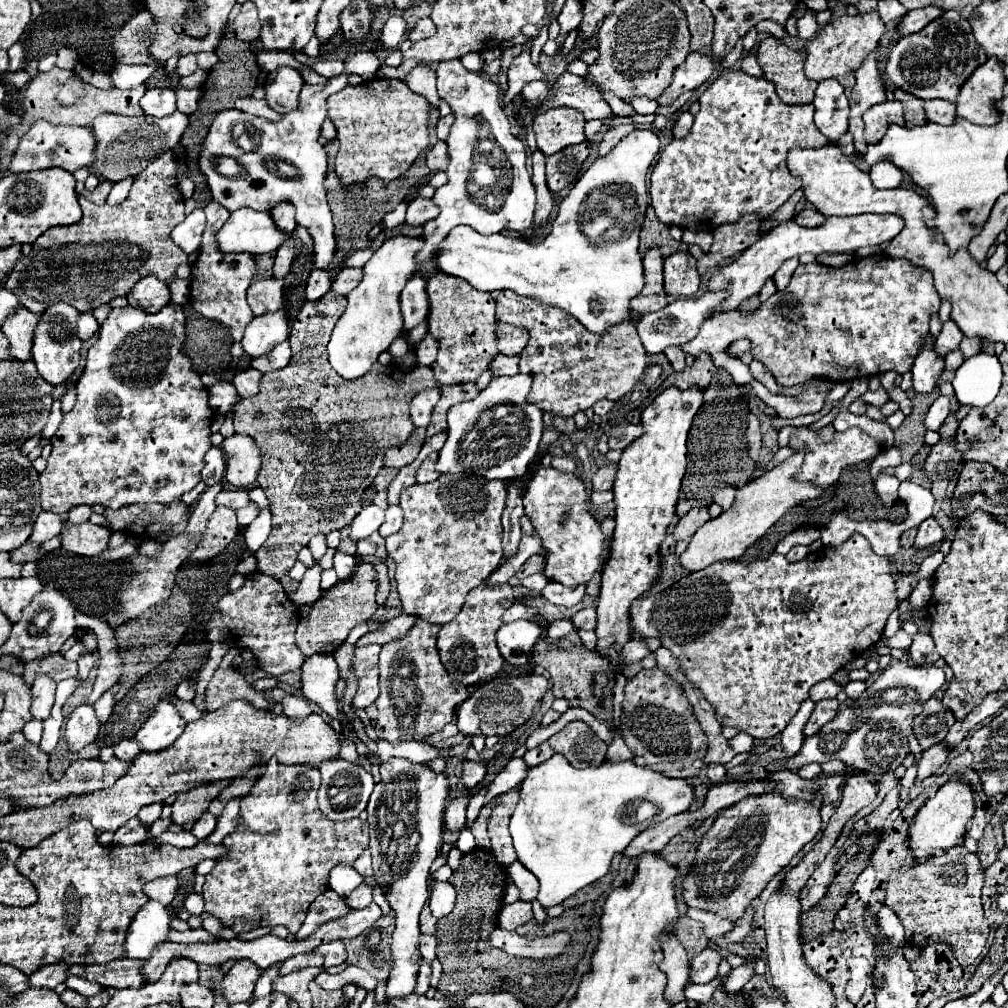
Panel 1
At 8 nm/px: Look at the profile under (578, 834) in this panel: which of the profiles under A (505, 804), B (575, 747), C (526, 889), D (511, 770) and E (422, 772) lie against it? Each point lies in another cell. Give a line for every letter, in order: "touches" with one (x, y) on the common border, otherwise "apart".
A: touches (509, 827)
B: touches (577, 767)
C: touches (533, 874)
D: touches (524, 778)
E: apart

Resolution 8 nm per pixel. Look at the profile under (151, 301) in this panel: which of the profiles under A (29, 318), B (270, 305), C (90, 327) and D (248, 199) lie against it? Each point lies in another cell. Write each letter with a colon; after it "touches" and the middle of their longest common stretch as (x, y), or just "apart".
A: apart
B: apart
C: apart
D: apart

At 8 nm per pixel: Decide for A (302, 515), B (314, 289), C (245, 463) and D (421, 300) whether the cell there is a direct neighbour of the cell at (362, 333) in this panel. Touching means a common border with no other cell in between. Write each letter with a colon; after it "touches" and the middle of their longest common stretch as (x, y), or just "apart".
A: touches (327, 351)
B: apart
C: apart
D: touches (399, 301)

